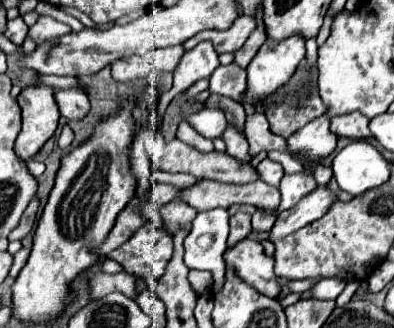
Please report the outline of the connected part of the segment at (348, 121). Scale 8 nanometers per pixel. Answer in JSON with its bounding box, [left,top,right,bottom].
[331,112,371,140]

